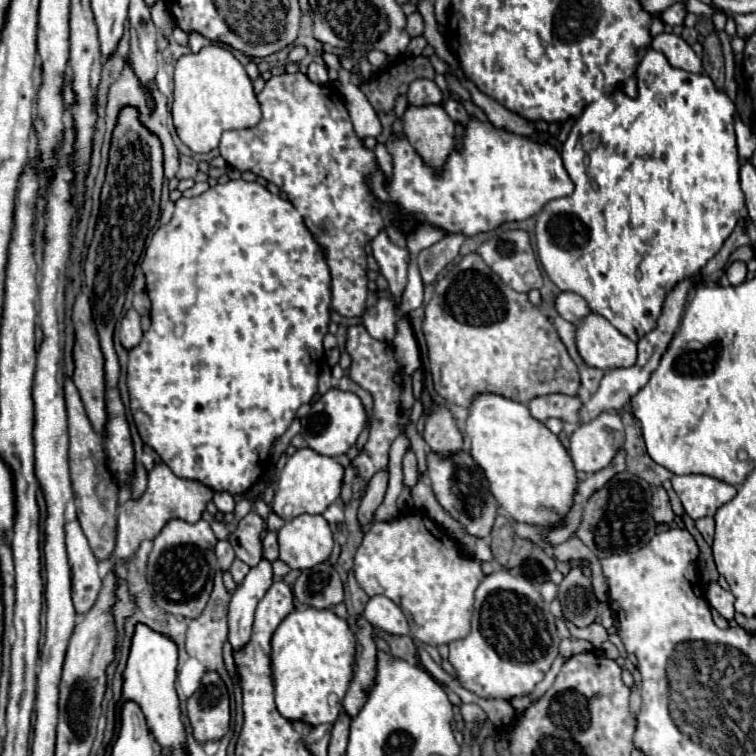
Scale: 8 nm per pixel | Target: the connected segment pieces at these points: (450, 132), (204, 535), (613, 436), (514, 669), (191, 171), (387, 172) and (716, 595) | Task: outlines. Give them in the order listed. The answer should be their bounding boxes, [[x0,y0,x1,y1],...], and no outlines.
[[402,106,456,176],[148,520,218,620],[568,412,624,474],[448,568,560,700],[178,156,198,178],[374,142,393,180],[708,582,734,620]]

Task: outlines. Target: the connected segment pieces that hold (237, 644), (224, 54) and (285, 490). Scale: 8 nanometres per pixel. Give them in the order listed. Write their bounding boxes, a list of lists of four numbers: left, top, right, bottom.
[[228,558,272,650],[172,44,262,152],[272,448,344,521]]

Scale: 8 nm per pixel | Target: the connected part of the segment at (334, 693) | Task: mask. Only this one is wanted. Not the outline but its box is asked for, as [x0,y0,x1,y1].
[272,603,356,726]

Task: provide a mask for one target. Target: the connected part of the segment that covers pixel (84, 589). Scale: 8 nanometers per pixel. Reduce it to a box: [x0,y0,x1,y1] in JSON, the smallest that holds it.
[66,520,102,614]

